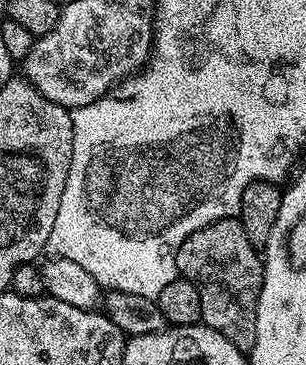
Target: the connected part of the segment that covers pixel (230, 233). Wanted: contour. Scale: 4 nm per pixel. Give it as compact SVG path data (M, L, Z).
M237 216L222 217L218 221L192 231L176 254L178 277L196 287L200 295L201 324L218 333L229 334L230 329L251 320L262 279L264 261L259 250L244 235L244 227Z

